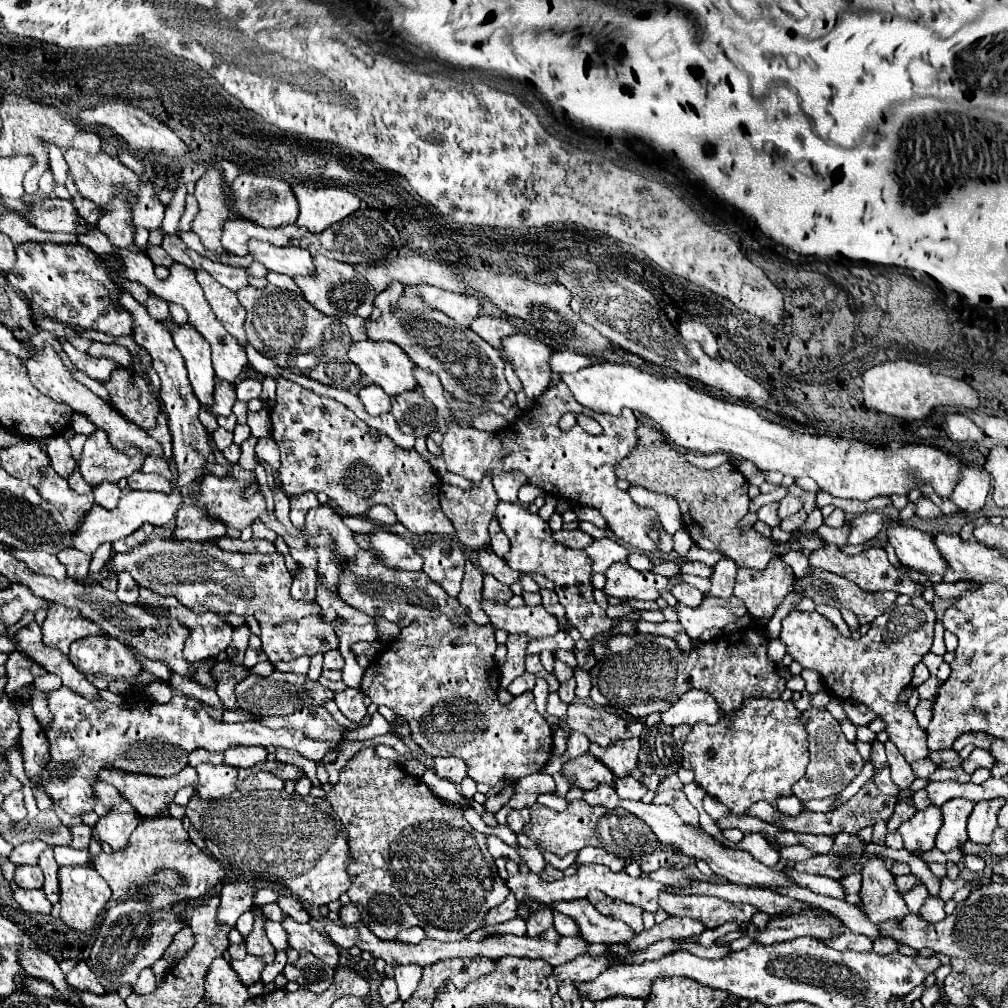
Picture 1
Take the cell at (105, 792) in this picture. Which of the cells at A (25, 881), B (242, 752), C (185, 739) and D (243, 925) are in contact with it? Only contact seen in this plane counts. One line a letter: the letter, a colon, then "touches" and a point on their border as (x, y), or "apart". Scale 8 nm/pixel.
A: apart
B: apart
C: touches (92, 794)
D: apart

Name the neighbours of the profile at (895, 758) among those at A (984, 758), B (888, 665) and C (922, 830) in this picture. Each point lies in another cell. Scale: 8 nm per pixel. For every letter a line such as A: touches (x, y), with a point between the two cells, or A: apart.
A: apart
B: touches (899, 752)
C: apart

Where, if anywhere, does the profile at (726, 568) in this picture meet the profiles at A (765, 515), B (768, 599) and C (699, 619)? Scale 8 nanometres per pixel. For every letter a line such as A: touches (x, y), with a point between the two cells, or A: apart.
A: apart
B: touches (735, 581)
C: touches (718, 597)

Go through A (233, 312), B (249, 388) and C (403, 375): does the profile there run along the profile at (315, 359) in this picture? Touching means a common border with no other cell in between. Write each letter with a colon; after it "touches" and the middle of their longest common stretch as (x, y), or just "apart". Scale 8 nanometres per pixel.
A: touches (245, 316)
B: apart
C: touches (353, 361)

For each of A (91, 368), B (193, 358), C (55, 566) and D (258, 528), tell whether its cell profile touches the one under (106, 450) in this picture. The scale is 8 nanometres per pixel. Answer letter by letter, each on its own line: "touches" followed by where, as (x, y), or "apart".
A: apart
B: apart
C: apart
D: apart

